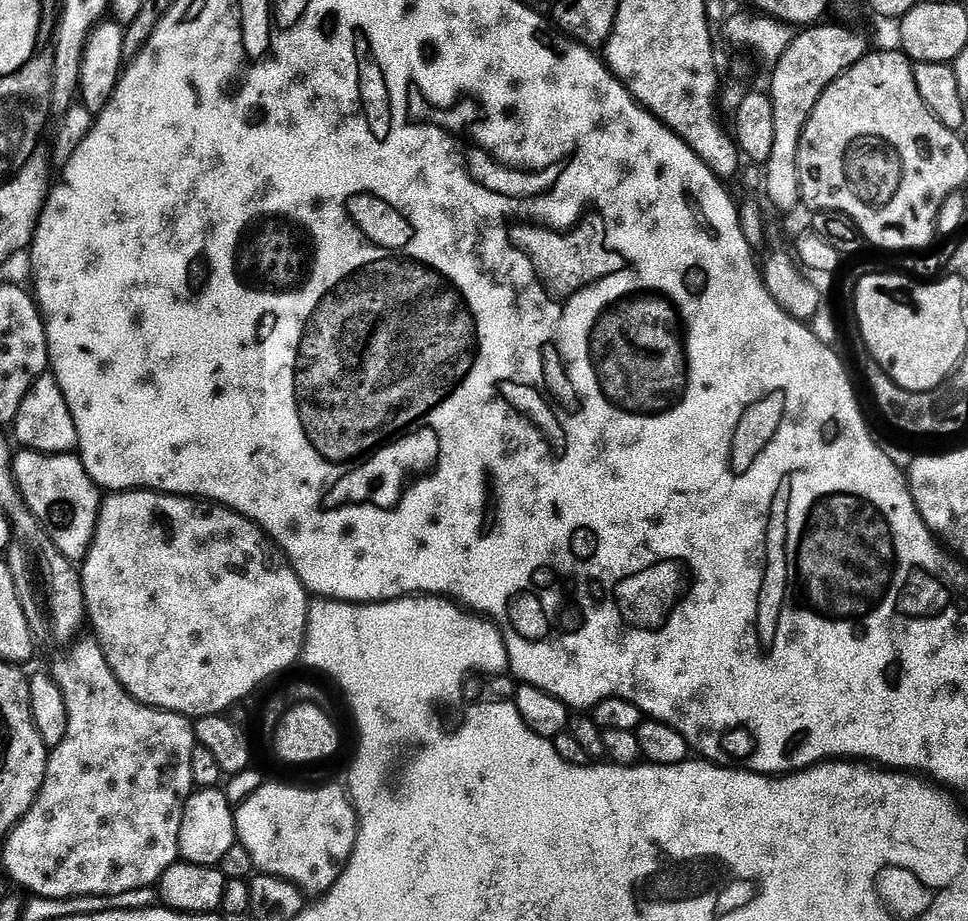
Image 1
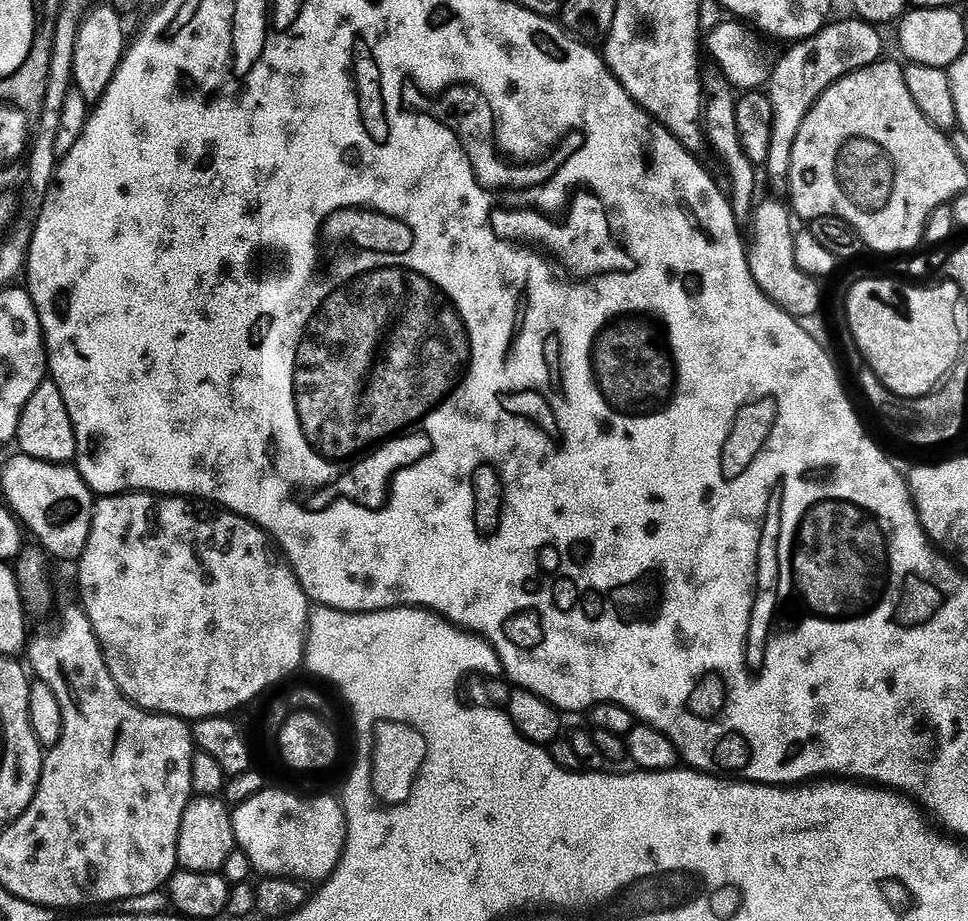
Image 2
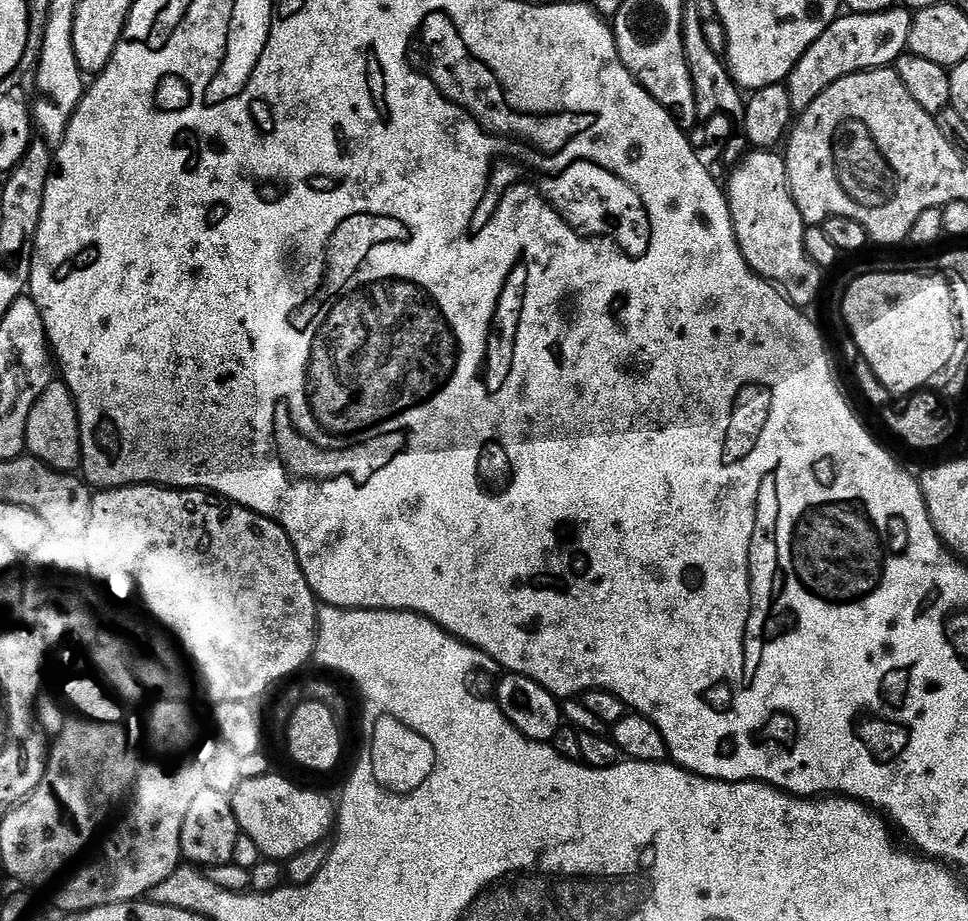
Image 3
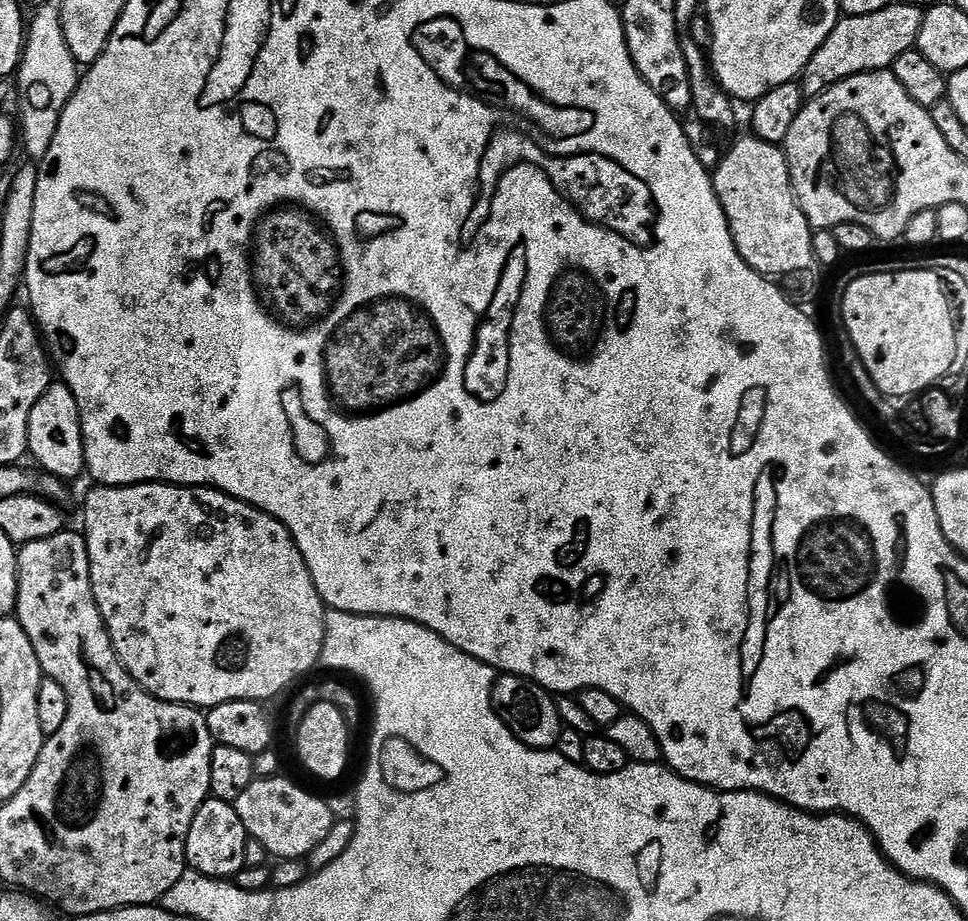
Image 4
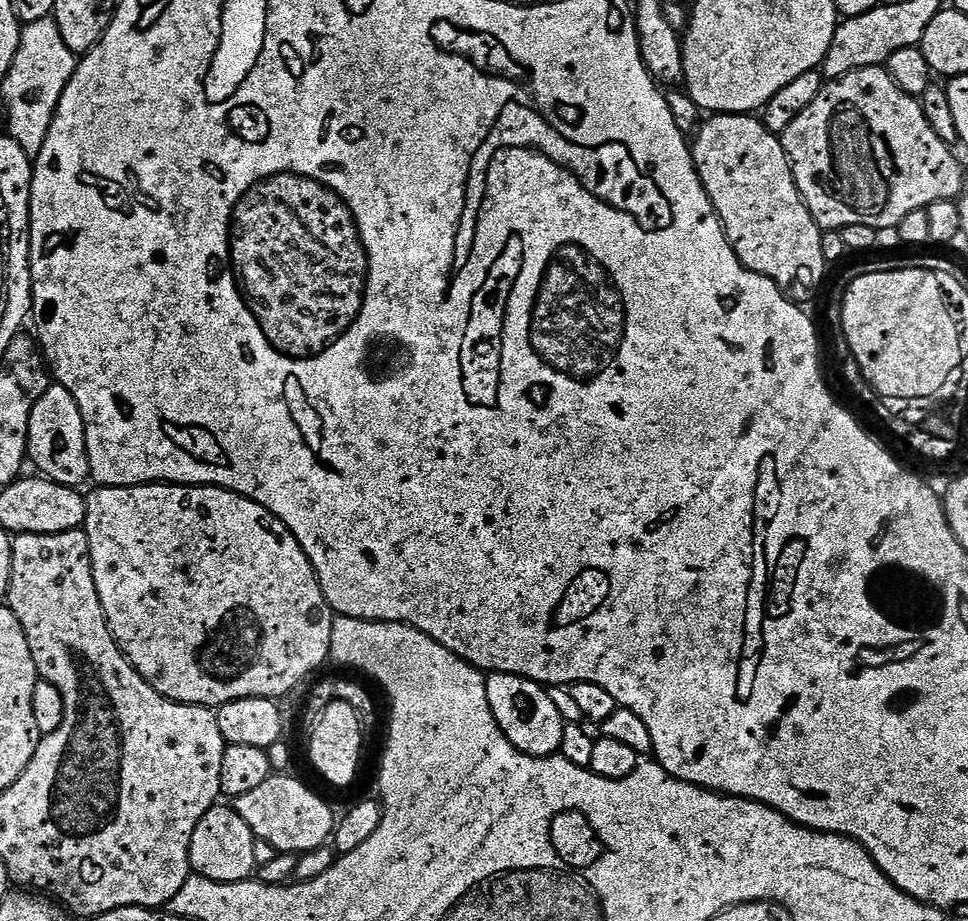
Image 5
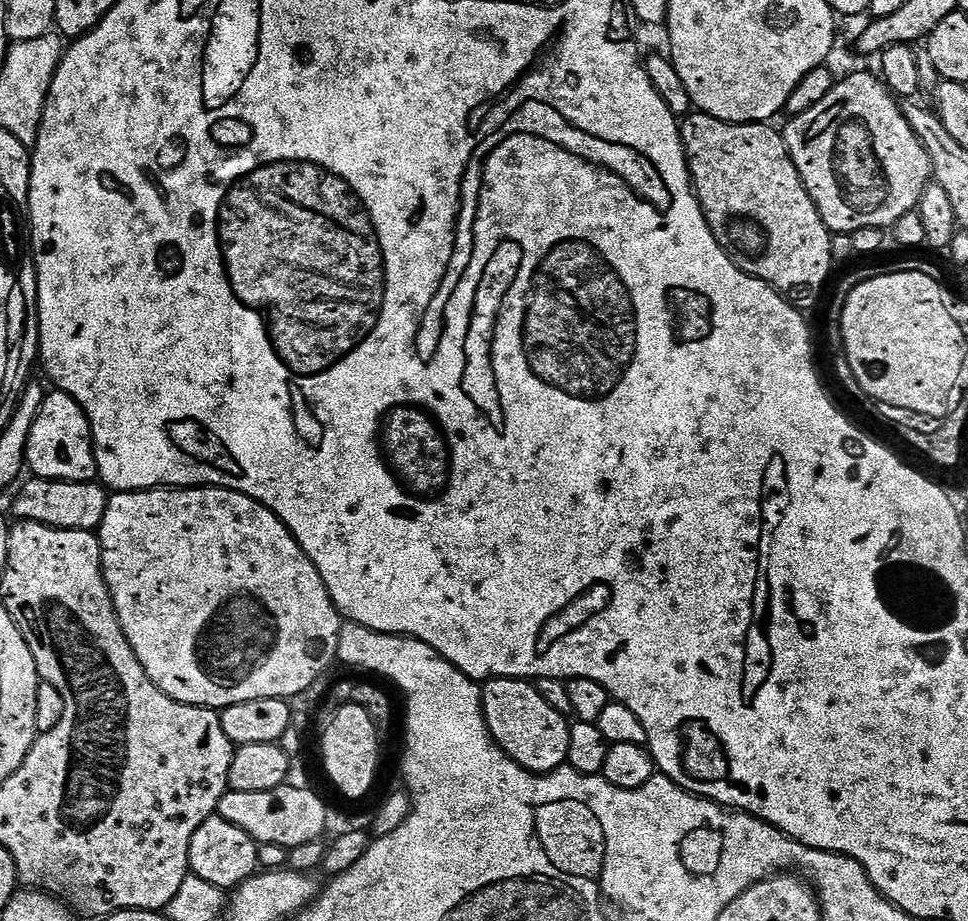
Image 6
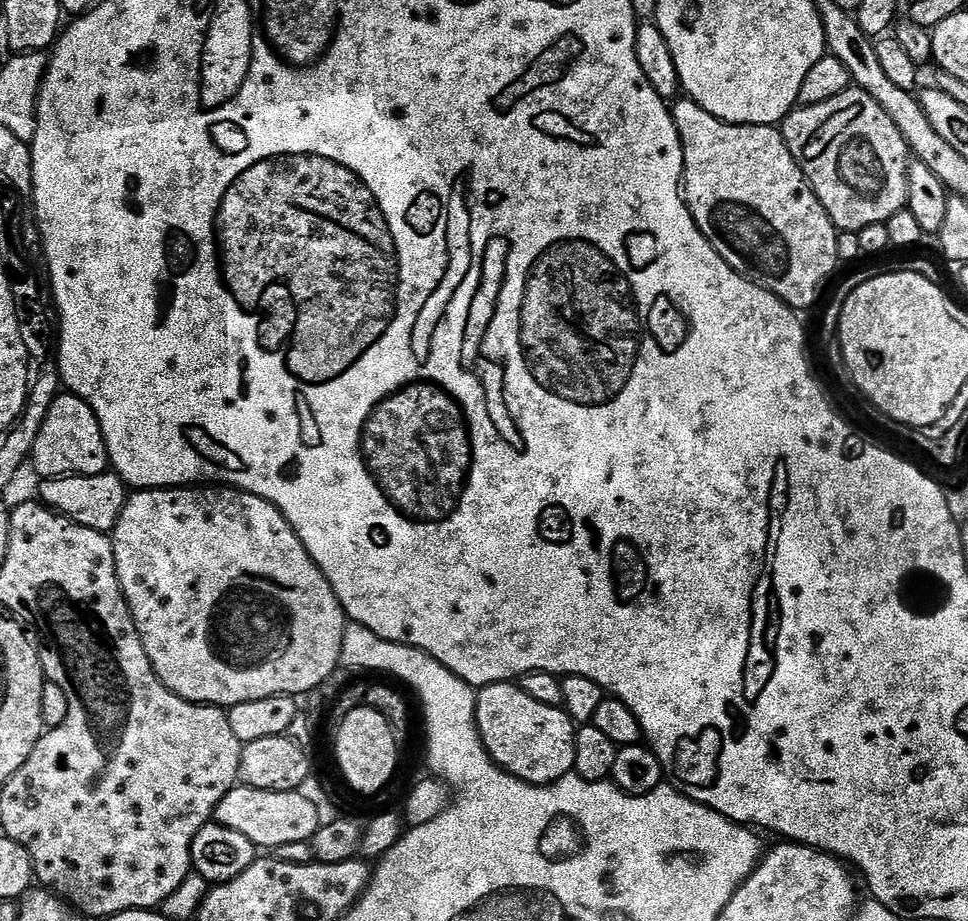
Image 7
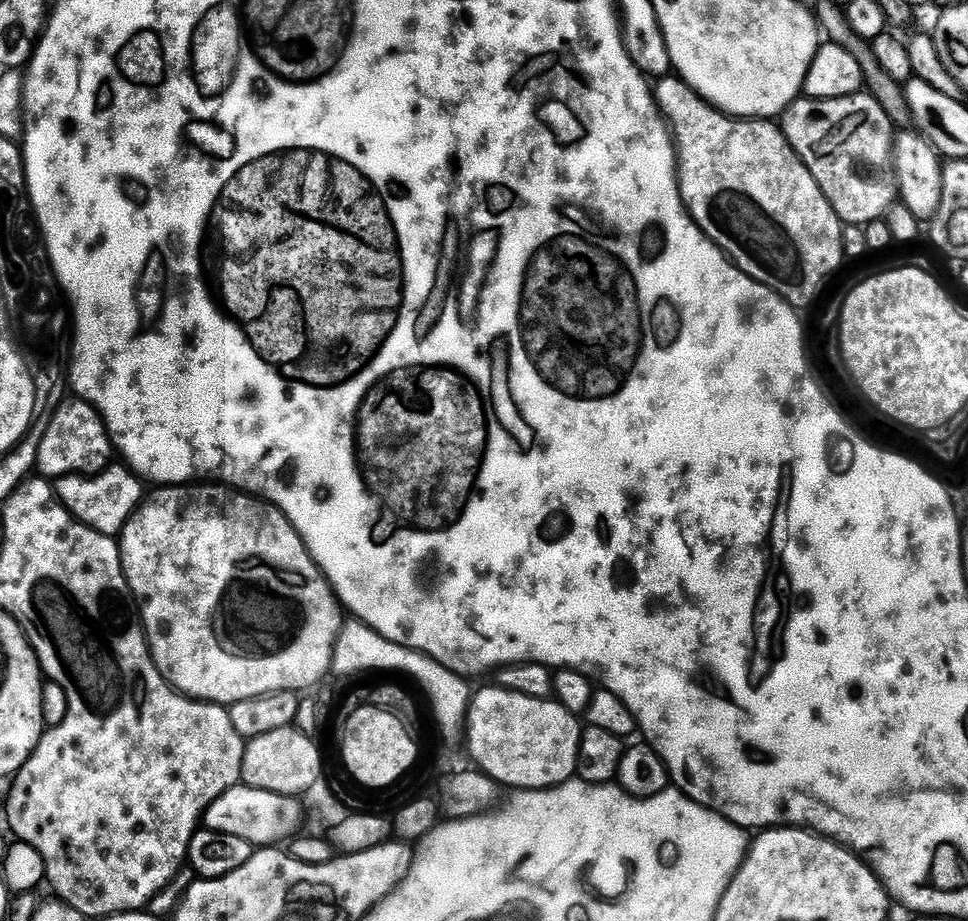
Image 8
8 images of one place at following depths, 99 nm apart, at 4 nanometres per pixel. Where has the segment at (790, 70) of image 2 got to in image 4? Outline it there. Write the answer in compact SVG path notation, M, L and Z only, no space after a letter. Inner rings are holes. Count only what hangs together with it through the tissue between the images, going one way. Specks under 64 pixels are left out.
M892 2L888 7L878 10L878 14L844 16L837 20L832 33L817 46L804 65L802 91L805 97L818 96L831 84L863 72L891 69L903 52L913 51L921 19L921 9L906 6L902 2Z

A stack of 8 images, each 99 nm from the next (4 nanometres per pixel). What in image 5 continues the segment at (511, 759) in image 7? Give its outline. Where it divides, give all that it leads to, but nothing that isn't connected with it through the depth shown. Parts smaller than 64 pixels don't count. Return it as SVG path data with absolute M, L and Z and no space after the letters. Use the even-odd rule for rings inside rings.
M494 672L487 677L490 710L506 738L527 756L551 756L559 753L562 730L566 721L558 714L558 706L550 698L548 688L525 676L509 672Z

